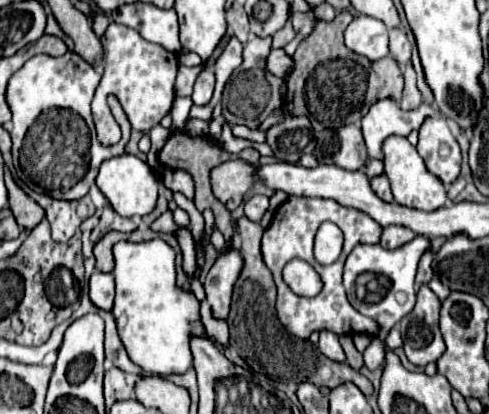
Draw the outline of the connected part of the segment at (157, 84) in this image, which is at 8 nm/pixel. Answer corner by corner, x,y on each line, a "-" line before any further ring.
109,23
103,35
103,45
105,45
105,73
95,91
91,109
93,109
95,127
97,127
97,139
103,145
113,145
119,141
121,129
109,111
107,97
113,93
119,99
135,131
149,133
155,125
159,125
159,121
165,115
169,115
173,107
179,59
175,53
169,53
161,45
145,41
135,29
119,25
119,23

